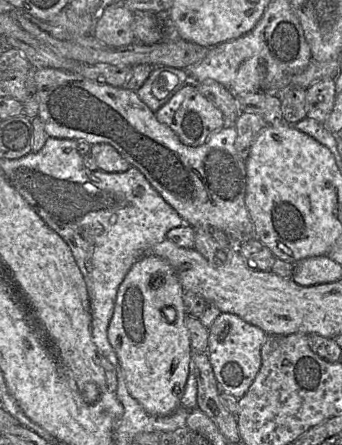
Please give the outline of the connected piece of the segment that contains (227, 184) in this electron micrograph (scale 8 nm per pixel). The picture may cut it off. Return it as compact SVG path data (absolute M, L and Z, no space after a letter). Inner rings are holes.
M38 68L35 74L38 90L38 117L50 137L84 140L94 145L106 143L114 147L131 167L138 169L152 187L195 230L221 230L233 244L258 239L255 227L245 203L246 164L235 148L237 131L234 124L226 124L213 133L202 145L192 147L181 142L178 135L166 124L159 122L155 113L139 98L137 93L125 87L114 87L87 79L77 73L55 68Z

